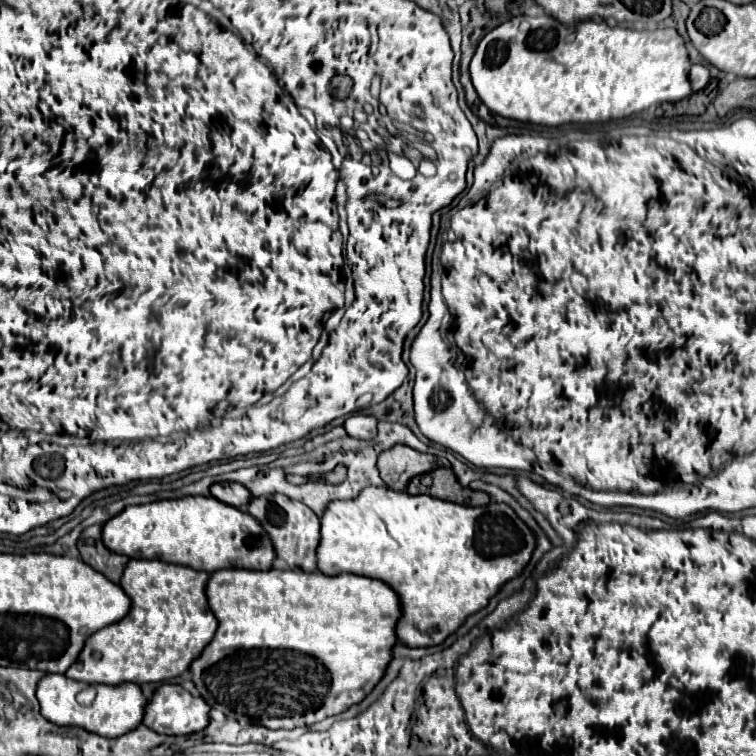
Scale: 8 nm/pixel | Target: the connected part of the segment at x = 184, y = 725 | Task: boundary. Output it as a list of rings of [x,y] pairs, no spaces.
[[[162,684],[146,706],[142,722],[158,734],[196,734],[210,722],[210,706],[178,684]]]

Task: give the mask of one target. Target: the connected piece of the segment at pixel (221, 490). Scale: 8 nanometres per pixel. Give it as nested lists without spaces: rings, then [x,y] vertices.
[[[218,482],[210,490],[212,490],[214,498],[218,498],[220,502],[226,502],[230,506],[236,506],[236,508],[244,508],[246,502],[250,502],[250,498],[252,498],[252,494],[246,492],[246,486],[242,486],[238,482]]]

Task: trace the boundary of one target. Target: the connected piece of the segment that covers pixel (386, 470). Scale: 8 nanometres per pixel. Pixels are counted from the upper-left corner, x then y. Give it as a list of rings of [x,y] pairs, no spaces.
[[[396,444],[394,448],[382,452],[378,456],[378,470],[384,484],[392,490],[406,490],[408,482],[418,476],[426,474],[430,470],[436,470],[440,466],[450,466],[446,458],[438,458],[432,454],[416,452],[404,444]]]

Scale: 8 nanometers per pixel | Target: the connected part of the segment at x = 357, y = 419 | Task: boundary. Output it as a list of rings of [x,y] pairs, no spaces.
[[[352,414],[344,422],[344,430],[348,432],[348,436],[370,440],[376,434],[376,424],[378,424],[378,420],[374,416],[368,416],[368,414]]]

